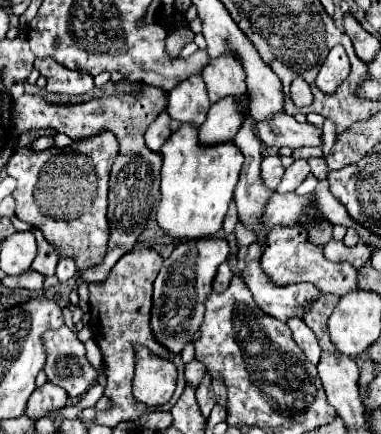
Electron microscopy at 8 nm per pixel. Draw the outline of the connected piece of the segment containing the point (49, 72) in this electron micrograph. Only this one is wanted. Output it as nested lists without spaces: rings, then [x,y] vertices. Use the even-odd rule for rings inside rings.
[[[35,59],[35,69],[39,71],[39,75],[47,79],[47,85],[45,85],[47,93],[75,97],[75,95],[85,95],[93,89],[91,75],[63,69],[63,65],[59,65],[53,59]]]

